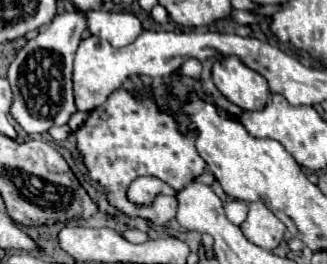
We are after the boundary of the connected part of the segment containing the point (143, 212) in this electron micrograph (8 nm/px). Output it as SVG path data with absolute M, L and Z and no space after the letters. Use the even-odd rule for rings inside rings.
M158 194L152 204L136 206L134 210L136 212L128 214L128 216L140 216L140 218L146 218L146 220L162 226L162 224L168 224L176 216L176 198Z

